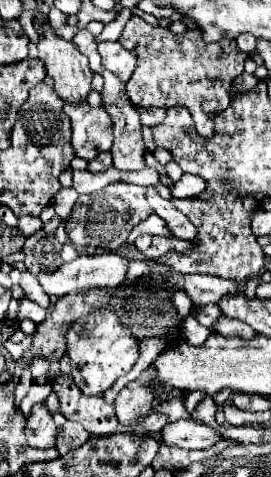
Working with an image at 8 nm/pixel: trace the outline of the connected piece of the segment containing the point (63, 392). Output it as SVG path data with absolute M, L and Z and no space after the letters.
M60 373L52 379L52 391L58 395L60 413L68 421L80 423L92 435L110 435L118 429L114 407L102 397L86 397L80 393L72 377Z

